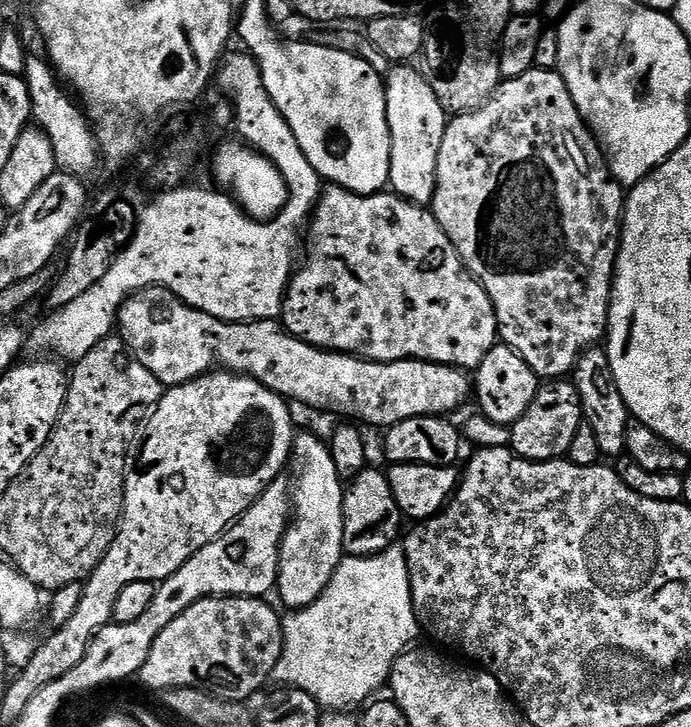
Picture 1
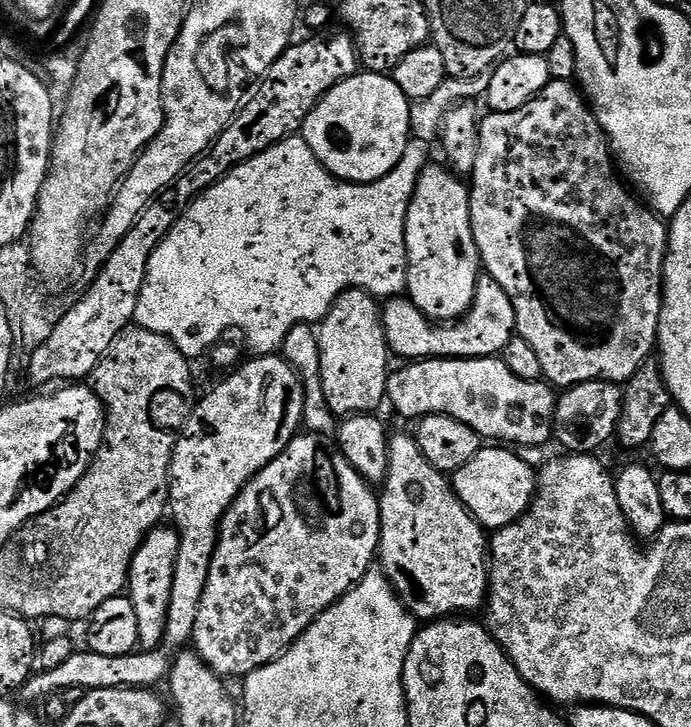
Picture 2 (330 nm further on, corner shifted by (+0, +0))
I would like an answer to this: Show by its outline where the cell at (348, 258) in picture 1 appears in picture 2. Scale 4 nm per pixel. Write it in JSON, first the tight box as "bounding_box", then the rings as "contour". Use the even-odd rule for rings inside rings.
{"bounding_box":[383,275,517,362],"contour":[[[481,275],[476,282],[476,293],[465,316],[455,322],[433,322],[423,316],[407,298],[392,298],[383,305],[384,338],[391,355],[405,356],[408,362],[435,358],[438,360],[477,360],[487,356],[499,357],[506,342],[517,335],[514,306],[506,298],[506,290],[490,275]]]}

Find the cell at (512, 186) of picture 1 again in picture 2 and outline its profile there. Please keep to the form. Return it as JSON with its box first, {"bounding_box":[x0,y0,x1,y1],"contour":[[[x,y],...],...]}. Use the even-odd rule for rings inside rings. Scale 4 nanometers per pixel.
{"bounding_box":[468,79,669,390],"contour":[[[551,79],[538,95],[526,102],[526,106],[509,112],[489,111],[487,115],[480,122],[476,157],[468,189],[472,233],[480,251],[483,271],[492,276],[494,282],[502,286],[502,290],[506,290],[506,298],[510,298],[514,306],[517,333],[526,338],[526,342],[530,342],[530,347],[534,349],[534,354],[538,354],[538,362],[542,362],[542,377],[549,385],[563,390],[591,380],[628,381],[634,370],[638,370],[638,366],[642,366],[657,347],[656,327],[660,324],[660,310],[664,301],[664,259],[668,253],[669,225],[651,208],[641,203],[618,175],[608,138],[575,83]]]}

